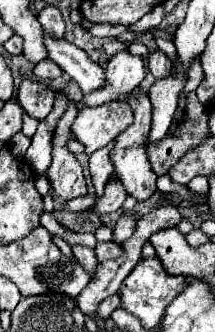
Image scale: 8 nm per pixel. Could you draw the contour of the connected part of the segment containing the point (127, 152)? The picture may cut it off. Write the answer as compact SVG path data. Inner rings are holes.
M140 94L140 98L136 102L130 102L132 110L134 110L134 122L116 138L114 148L110 150L110 160L114 164L114 170L118 174L118 178L122 180L126 192L138 200L146 200L156 192L156 172L152 170L152 164L148 162L148 126L150 126L150 118L152 118L152 104L148 102L148 94Z

